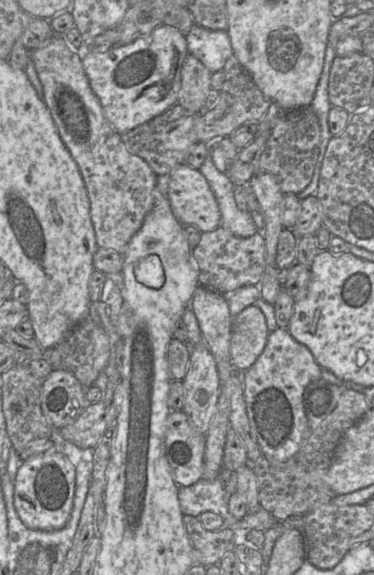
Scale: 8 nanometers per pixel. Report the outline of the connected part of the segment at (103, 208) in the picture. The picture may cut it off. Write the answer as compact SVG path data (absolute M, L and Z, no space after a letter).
M54 35L47 43L30 52L44 91L44 102L57 127L59 136L78 165L89 199L90 218L98 247L124 254L128 243L141 228L154 205L154 190L159 178L149 164L131 153L103 114L99 99L91 89L82 64L83 54L72 49L63 35Z

